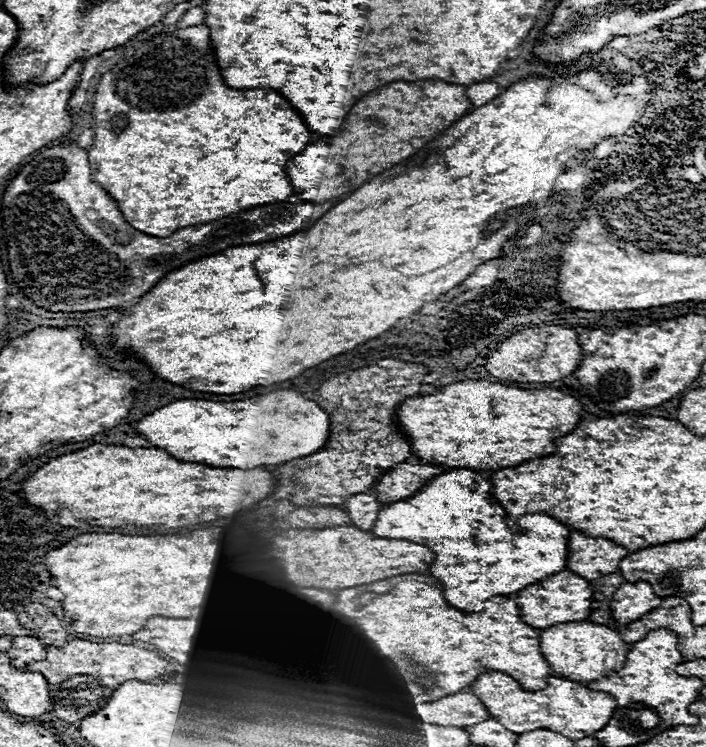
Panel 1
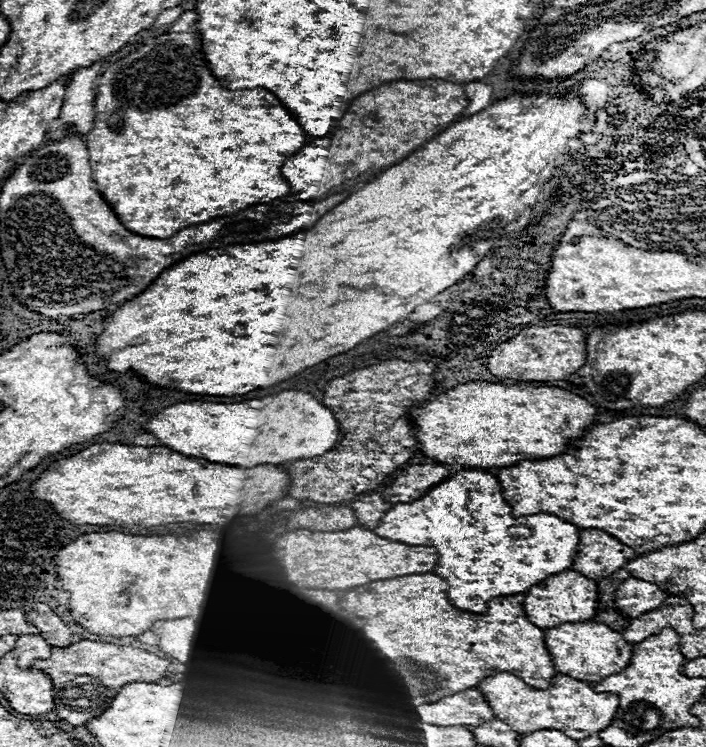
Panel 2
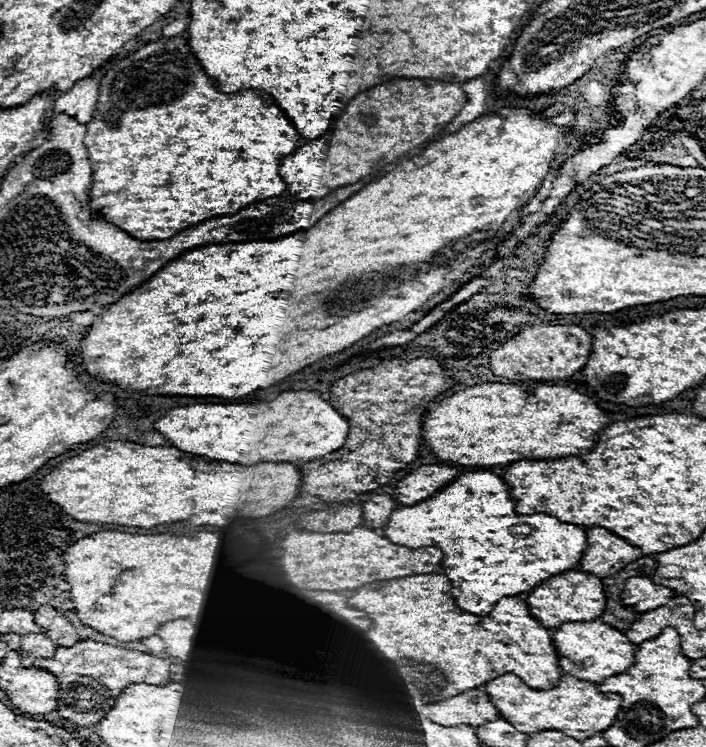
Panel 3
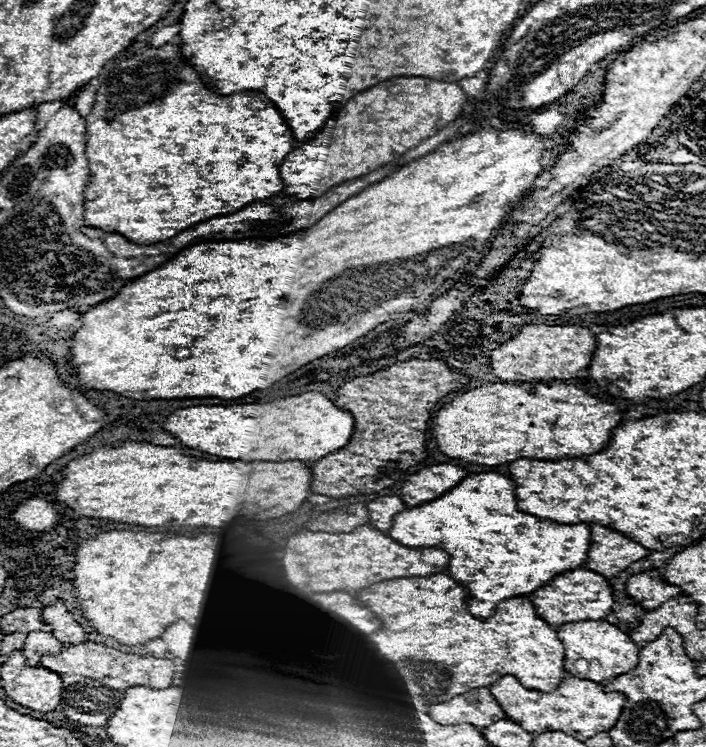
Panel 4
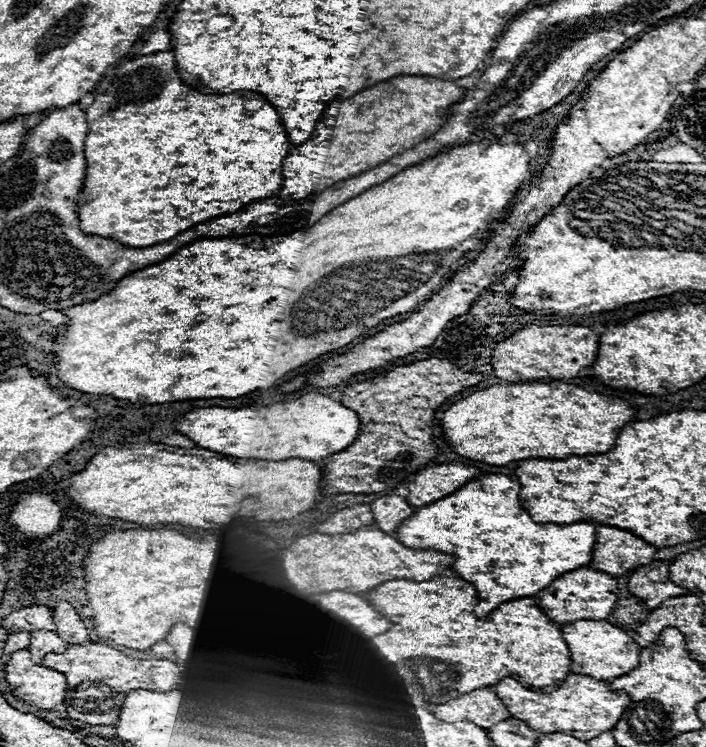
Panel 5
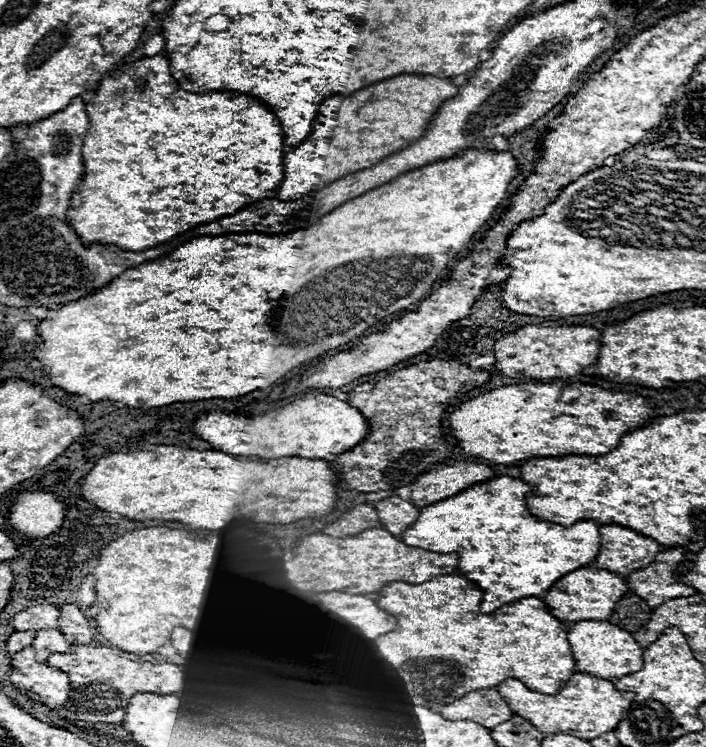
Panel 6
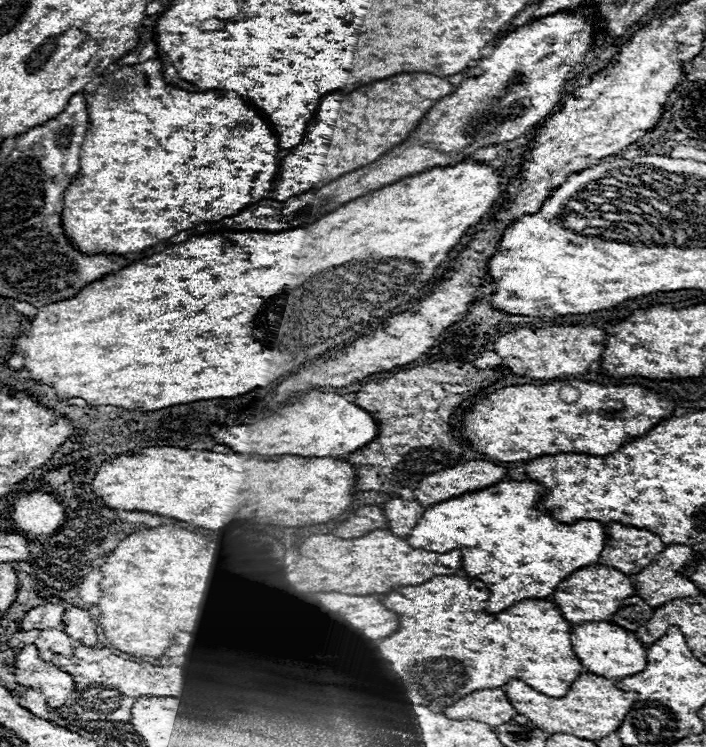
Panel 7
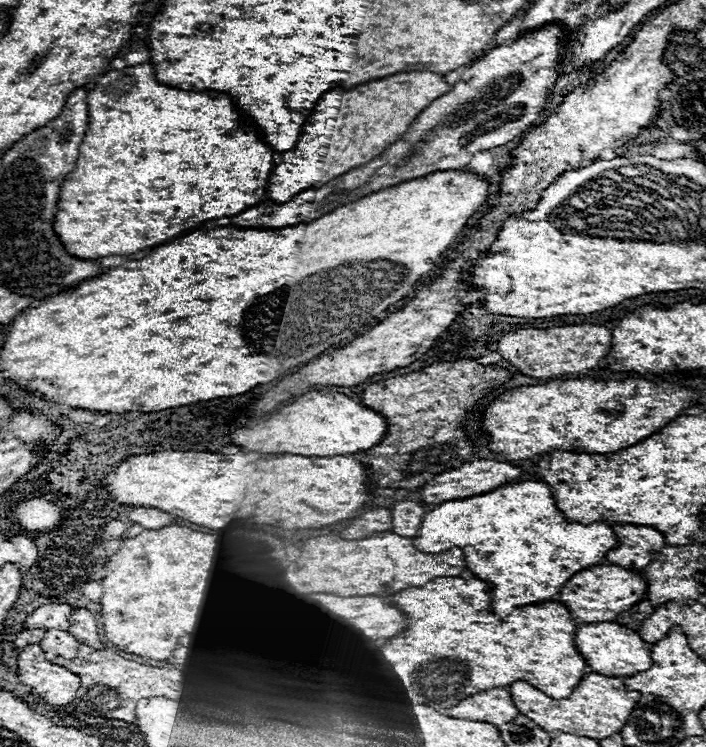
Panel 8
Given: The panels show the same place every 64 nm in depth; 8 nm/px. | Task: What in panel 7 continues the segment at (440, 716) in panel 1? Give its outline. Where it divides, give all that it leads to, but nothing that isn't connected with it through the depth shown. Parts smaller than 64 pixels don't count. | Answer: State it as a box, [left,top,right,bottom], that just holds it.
[444,688,518,728]

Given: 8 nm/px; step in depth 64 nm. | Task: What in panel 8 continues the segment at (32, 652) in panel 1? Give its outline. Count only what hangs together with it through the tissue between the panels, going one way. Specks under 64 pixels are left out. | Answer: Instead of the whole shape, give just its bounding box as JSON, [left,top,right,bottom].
[40,630,80,662]

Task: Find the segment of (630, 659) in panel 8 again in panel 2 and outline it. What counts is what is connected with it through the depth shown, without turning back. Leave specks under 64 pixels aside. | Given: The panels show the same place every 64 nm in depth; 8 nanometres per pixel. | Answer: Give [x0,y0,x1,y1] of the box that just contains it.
[546,622,634,682]

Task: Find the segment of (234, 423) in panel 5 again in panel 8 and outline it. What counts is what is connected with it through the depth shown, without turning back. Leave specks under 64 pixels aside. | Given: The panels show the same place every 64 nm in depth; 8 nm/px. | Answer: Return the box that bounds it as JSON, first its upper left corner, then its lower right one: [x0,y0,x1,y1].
[232,392,388,456]

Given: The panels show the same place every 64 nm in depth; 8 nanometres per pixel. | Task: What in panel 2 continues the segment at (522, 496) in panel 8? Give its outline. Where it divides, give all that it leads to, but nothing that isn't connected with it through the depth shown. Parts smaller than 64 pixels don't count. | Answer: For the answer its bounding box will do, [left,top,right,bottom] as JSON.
[374,470,580,614]

